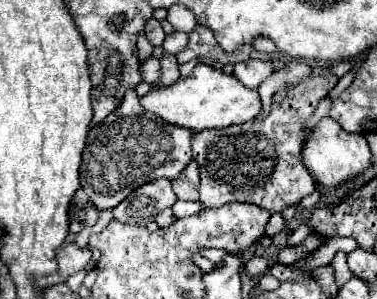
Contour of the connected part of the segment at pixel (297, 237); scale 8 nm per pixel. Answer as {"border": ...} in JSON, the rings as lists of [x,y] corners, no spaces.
{"border":[[[300,224],[290,236],[288,236],[288,246],[298,246],[308,234],[310,234],[312,230],[310,230],[310,226],[306,226],[306,224]]]}

